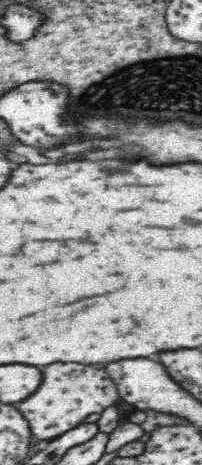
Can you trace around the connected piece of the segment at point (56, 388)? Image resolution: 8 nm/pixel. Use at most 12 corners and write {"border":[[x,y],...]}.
{"border":[[54,363],[16,407],[52,441],[118,401],[104,369]]}

